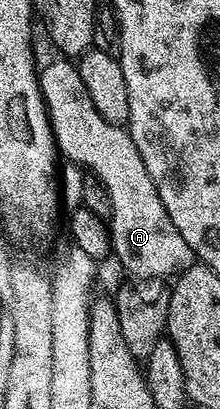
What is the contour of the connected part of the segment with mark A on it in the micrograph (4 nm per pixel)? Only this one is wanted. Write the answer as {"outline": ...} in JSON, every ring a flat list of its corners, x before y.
{"outline":[[57,59,61,61,49,61,42,64,39,69,41,82,41,94,43,103,49,112,49,122,53,128,53,138,57,144,57,152,66,162,80,165,85,171,100,181,111,199,112,217,108,218,107,224,111,234,111,253,119,264,125,268,126,278,137,283,147,281,159,281,173,279,185,272,190,265,194,264,195,254,191,247,187,247,187,239,179,235,179,227,171,223,171,215,167,215,167,207,163,207,163,199,159,199,159,191,147,175,147,166,143,164,143,155,139,155,139,147,131,139,128,128,107,123,99,111,95,111,95,103,91,103,91,94,79,75,76,64,69,59]]}

